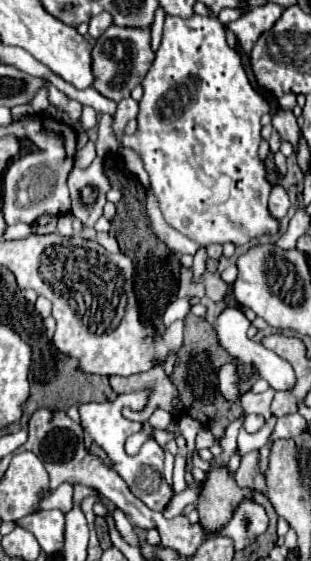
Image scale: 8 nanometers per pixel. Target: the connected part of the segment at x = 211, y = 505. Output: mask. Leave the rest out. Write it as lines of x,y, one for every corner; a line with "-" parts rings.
215,467
215,471
209,473
197,501
199,525
203,531
215,535
219,529
223,529
243,499
253,499
265,505
269,511
269,501
263,495
255,495
251,489
239,489
235,479
227,475
227,469

